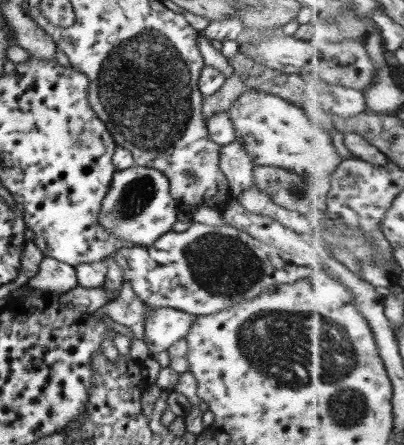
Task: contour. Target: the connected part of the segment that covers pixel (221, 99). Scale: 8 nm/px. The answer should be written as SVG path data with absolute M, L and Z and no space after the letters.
M233 72L230 78L226 78L225 83L215 92L214 95L203 100L202 114L206 120L216 114L226 113L236 102L236 98L243 92L249 91L242 83L237 72Z

